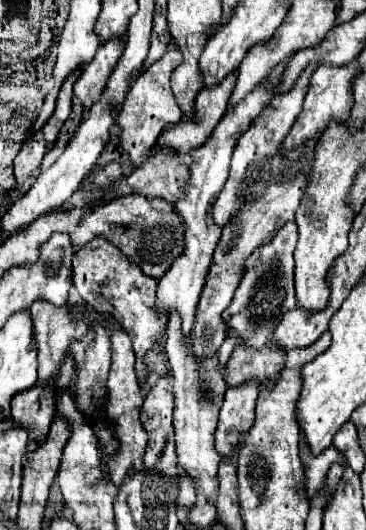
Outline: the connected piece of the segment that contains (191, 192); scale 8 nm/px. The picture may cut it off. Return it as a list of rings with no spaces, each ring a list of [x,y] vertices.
[[[285,58],[281,64],[277,64],[277,68],[273,68],[273,72],[257,88],[253,88],[253,92],[249,92],[249,96],[245,96],[245,100],[237,102],[231,110],[227,110],[223,114],[223,118],[215,126],[213,134],[209,136],[209,140],[201,148],[189,152],[191,178],[187,182],[187,188],[183,188],[181,198],[175,202],[177,214],[185,220],[185,226],[187,226],[185,252],[173,262],[173,268],[169,268],[169,272],[159,280],[159,288],[157,288],[157,306],[165,312],[177,310],[181,314],[183,334],[187,338],[191,336],[191,328],[193,328],[193,322],[195,322],[197,300],[201,296],[201,288],[205,286],[205,276],[209,272],[213,250],[215,250],[215,246],[221,238],[221,226],[213,222],[211,208],[213,208],[223,184],[227,182],[231,152],[237,144],[237,138],[249,128],[249,124],[261,114],[261,108],[271,100],[271,96],[273,96],[271,92],[281,82],[281,76],[283,76],[289,62],[291,62],[291,58]]]

